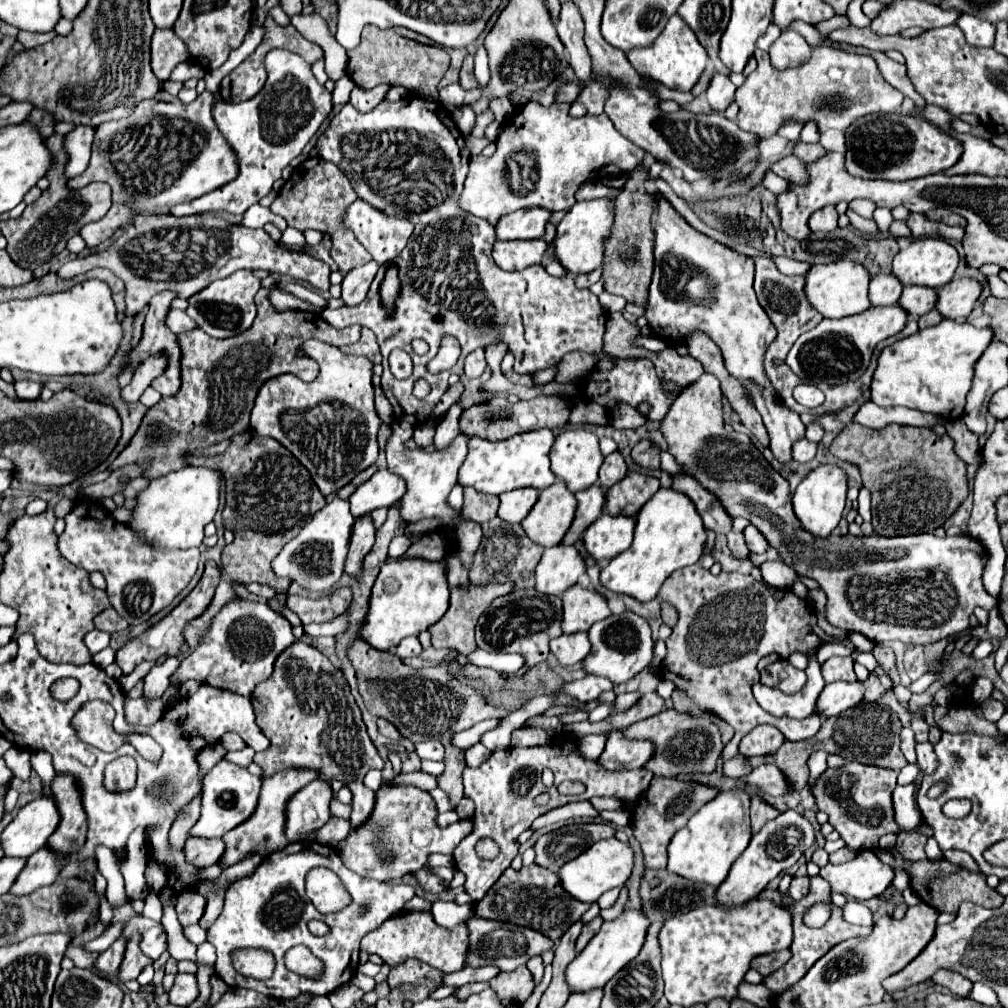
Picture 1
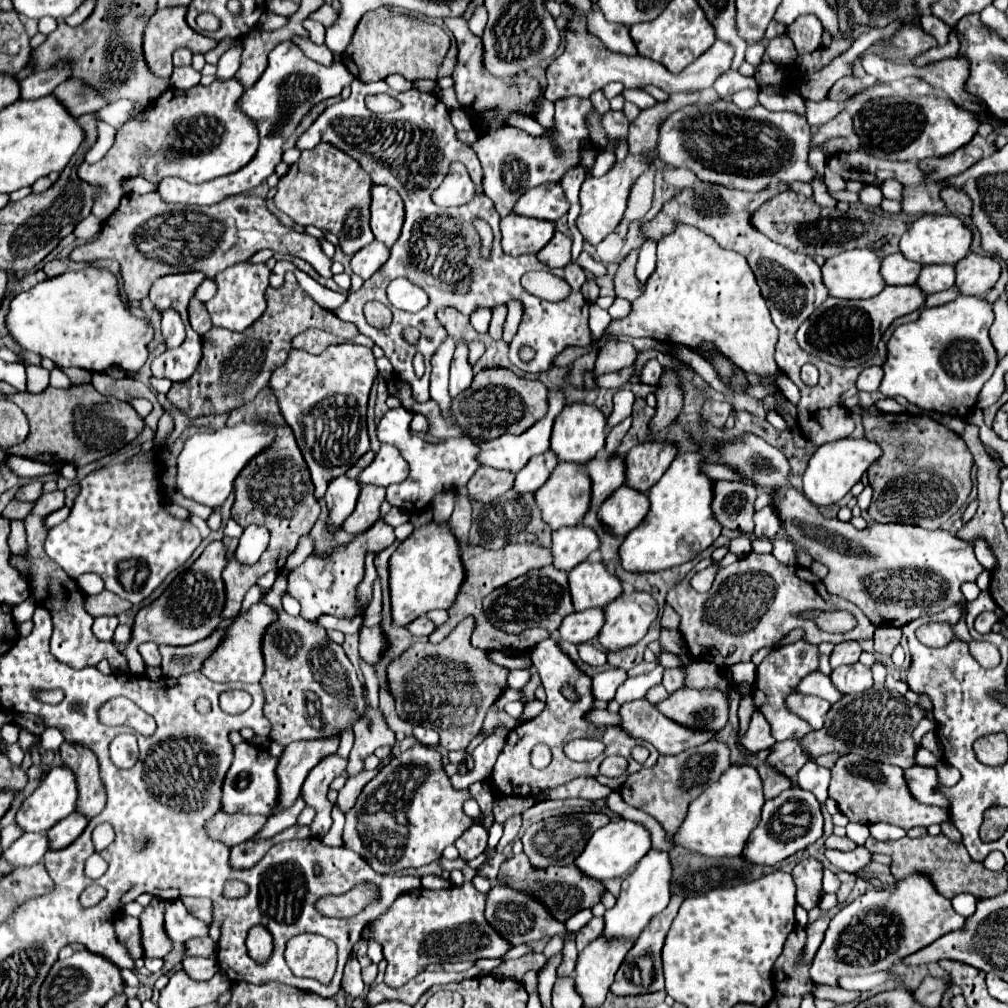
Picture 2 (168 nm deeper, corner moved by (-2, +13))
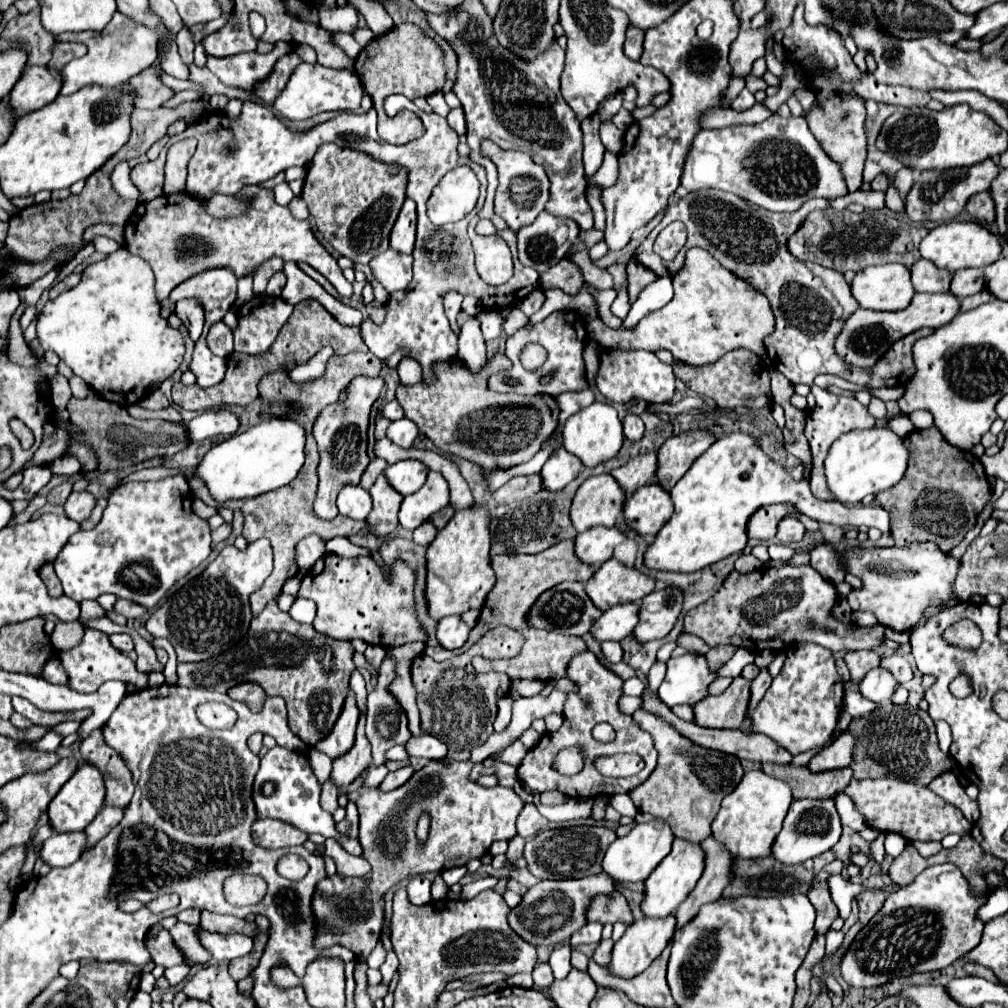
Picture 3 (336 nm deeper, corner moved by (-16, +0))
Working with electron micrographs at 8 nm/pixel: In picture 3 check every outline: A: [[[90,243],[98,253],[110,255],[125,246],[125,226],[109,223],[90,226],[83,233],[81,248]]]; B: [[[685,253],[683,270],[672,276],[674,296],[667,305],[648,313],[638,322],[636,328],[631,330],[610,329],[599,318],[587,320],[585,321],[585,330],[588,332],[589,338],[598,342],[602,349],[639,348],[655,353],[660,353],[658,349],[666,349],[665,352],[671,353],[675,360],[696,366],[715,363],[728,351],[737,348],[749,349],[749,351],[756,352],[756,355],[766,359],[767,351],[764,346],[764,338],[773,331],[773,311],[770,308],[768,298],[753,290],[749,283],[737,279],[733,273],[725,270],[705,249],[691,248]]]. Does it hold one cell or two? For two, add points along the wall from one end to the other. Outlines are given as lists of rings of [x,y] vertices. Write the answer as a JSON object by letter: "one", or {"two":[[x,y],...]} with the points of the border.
{"A":{"two":[[90,242],[96,236],[102,235],[112,238],[120,245]]},"B":"one"}

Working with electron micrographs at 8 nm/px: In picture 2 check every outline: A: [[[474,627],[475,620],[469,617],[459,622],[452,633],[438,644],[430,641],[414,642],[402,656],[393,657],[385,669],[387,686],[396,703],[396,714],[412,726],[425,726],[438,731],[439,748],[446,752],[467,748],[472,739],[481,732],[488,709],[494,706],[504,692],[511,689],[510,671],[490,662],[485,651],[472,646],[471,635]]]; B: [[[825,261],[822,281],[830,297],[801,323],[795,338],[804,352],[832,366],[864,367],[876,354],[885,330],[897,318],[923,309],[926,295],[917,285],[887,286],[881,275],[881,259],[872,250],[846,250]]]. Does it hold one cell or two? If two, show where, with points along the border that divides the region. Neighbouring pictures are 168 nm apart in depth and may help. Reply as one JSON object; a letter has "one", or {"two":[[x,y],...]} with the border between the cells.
{"A":"one","B":{"two":[[886,286],[869,298],[846,299],[830,297]]}}

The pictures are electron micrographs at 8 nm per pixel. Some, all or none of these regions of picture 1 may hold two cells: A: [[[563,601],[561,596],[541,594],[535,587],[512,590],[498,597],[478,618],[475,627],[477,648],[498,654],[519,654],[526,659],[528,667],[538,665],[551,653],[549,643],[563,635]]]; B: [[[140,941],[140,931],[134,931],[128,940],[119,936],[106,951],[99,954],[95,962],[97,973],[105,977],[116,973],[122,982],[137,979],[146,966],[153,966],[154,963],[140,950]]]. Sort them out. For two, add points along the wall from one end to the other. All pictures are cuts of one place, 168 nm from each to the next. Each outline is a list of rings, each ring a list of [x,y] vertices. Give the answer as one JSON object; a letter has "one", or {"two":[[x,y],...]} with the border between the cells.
{"A":"one","B":{"two":[[127,940],[123,957],[117,974]]}}

